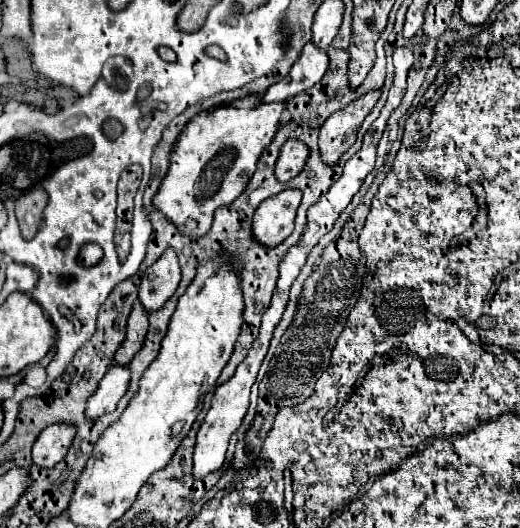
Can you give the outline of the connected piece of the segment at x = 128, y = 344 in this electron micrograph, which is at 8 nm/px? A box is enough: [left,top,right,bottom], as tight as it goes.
[113,302,147,366]

